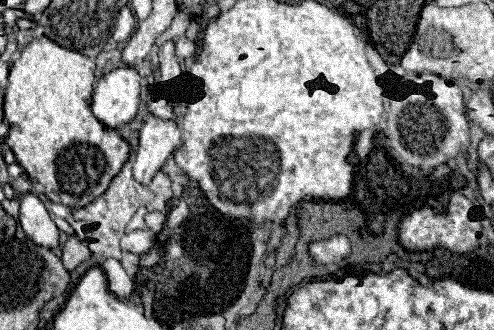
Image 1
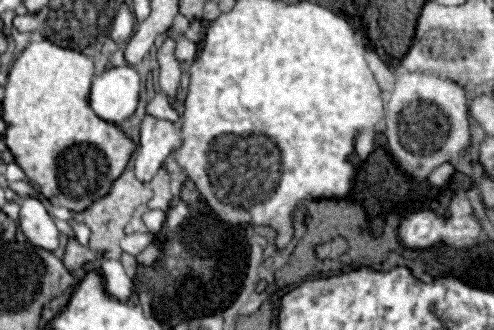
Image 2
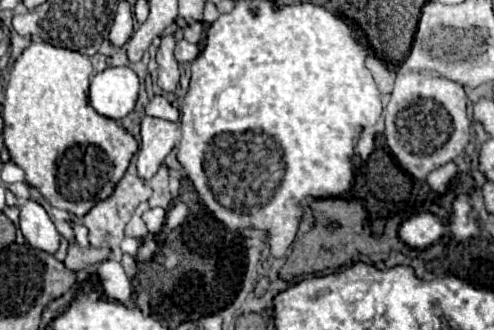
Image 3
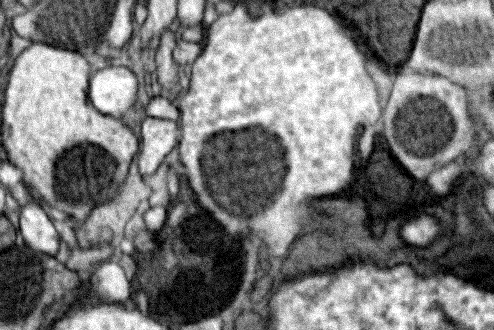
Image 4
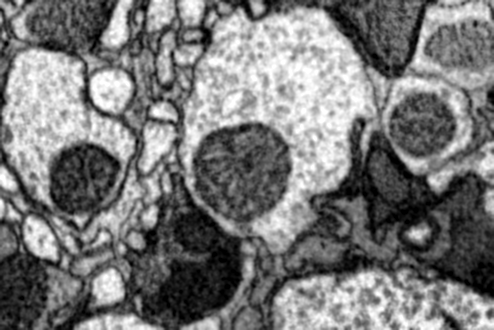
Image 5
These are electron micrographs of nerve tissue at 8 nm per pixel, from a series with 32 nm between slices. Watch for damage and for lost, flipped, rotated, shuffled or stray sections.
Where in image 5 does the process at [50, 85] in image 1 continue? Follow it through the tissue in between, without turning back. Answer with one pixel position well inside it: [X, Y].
[47, 129]

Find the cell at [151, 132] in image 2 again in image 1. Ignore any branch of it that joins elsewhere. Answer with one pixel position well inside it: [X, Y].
[158, 139]

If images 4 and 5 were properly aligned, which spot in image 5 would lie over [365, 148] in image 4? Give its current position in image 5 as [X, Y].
[364, 146]

